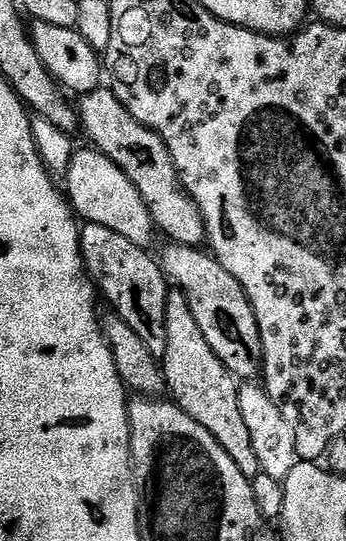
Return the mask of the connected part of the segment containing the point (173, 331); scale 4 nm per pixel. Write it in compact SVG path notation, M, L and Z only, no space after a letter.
M172 288L165 303L165 355L161 358L163 377L167 381L167 393L173 398L174 404L185 411L221 447L225 447L229 459L237 463L241 475L254 478L260 469L257 454L253 451L253 442L249 430L241 419L238 389L240 382L213 355L213 347L205 343L205 335L201 335L201 327L197 327L197 319L193 319L193 311L189 311L189 299L177 288Z

